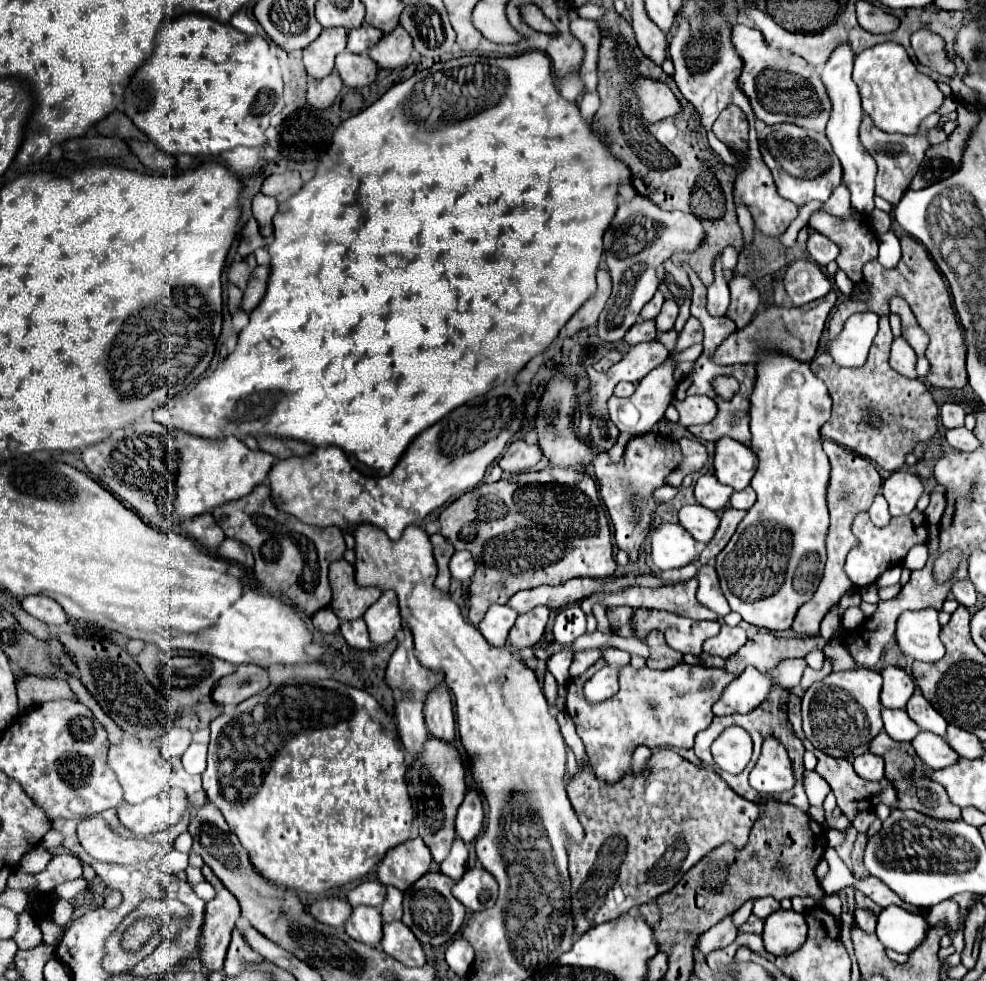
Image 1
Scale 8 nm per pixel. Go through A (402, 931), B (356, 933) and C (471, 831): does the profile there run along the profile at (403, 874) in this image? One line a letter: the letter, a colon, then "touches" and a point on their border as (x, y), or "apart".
A: apart
B: apart
C: apart

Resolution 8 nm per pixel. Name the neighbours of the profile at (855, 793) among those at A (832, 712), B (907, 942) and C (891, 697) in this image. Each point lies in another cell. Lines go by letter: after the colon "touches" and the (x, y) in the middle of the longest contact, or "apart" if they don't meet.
A: touches (830, 755)
B: apart
C: apart

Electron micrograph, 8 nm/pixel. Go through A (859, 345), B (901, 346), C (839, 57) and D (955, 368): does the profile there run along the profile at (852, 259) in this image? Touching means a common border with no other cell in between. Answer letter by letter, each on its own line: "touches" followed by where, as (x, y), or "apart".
A: apart
B: apart
C: touches (859, 212)
D: touches (862, 270)

